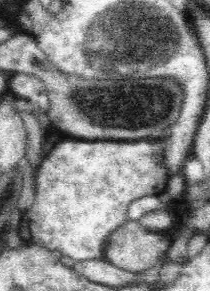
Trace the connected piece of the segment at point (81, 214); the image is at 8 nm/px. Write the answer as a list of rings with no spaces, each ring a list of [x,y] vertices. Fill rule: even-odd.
[[[66,137],[49,152],[43,154],[34,172],[35,201],[24,211],[18,234],[25,243],[33,243],[51,251],[59,251],[75,263],[101,259],[104,246],[111,234],[127,222],[127,208],[141,197],[158,195],[165,190],[171,178],[164,163],[163,139],[147,141],[96,140],[88,141]]]

